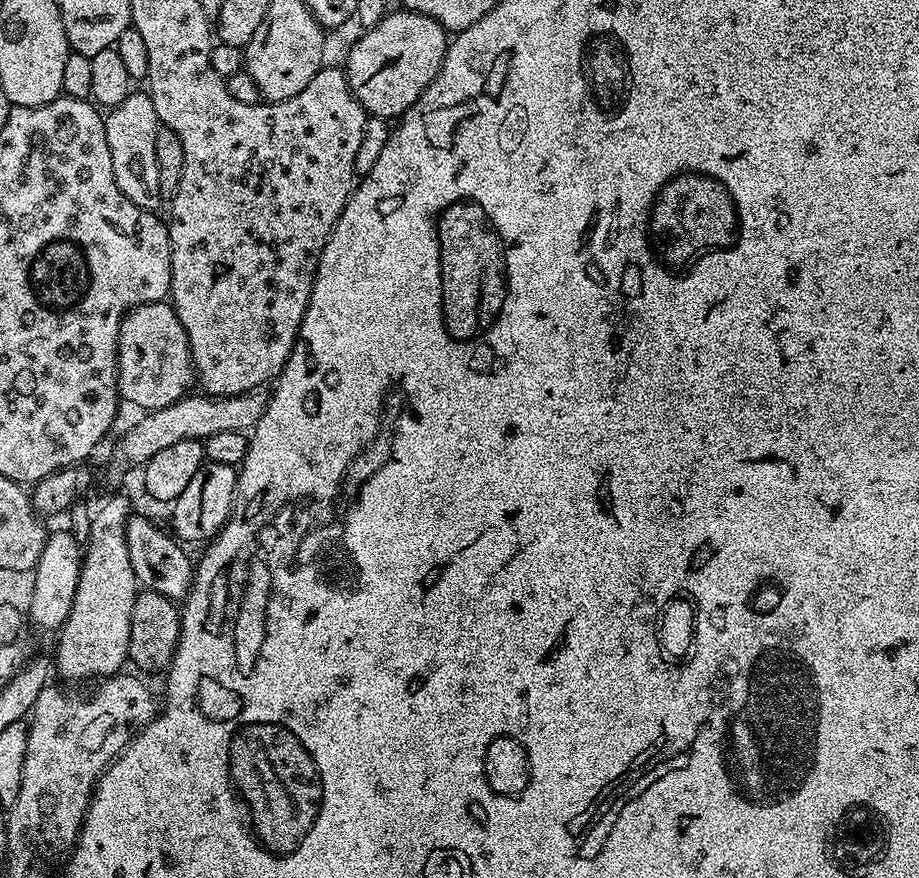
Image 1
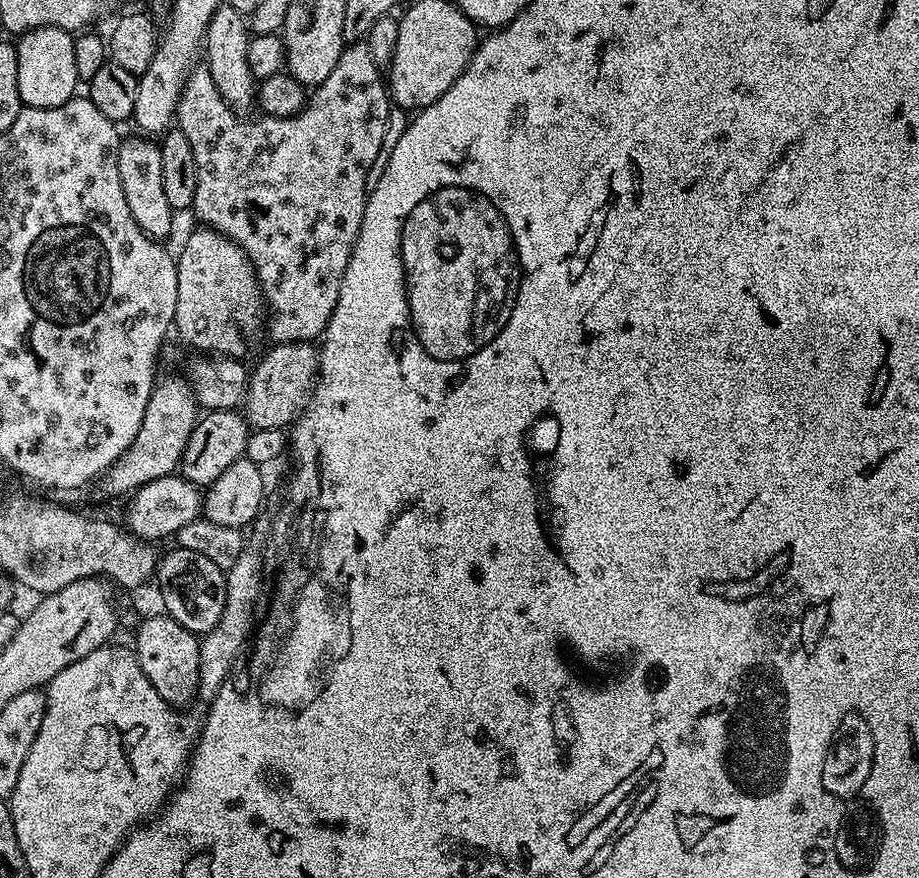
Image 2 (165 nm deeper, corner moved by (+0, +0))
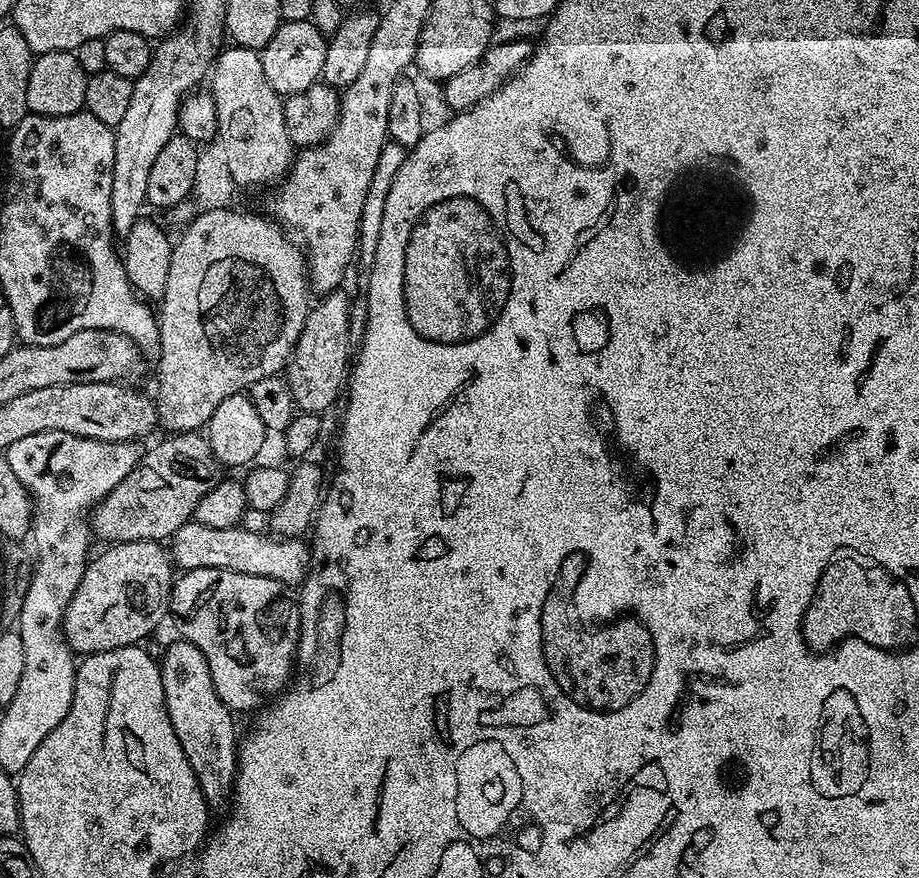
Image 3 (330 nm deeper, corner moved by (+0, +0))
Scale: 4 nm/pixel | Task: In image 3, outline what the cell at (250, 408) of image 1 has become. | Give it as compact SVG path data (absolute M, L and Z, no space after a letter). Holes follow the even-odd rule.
M337 290L327 293L327 295L325 295L321 300L324 301L322 301L321 304L317 306L317 308L315 305L315 307L313 307L311 311L309 311L306 322L302 326L302 334L298 338L296 349L292 352L292 358L288 361L288 367L286 369L288 389L290 390L290 394L294 398L297 409L299 409L299 411L304 414L324 414L324 411L326 411L327 408L330 407L331 404L339 398L339 396L341 399L342 393L345 391L346 385L350 379L350 361L354 356L354 340L352 344L352 308L350 305L348 305L347 294L344 293L344 290Z

